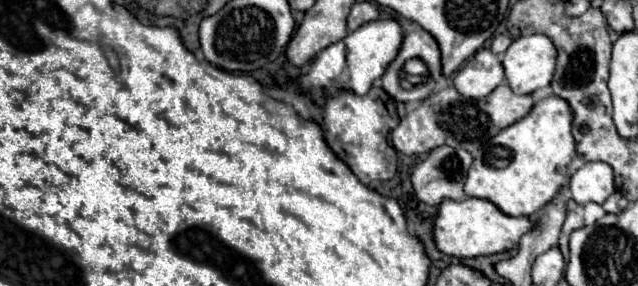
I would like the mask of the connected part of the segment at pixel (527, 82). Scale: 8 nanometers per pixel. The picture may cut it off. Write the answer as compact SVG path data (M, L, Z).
M543 34L521 36L505 52L503 66L505 66L507 84L517 94L533 94L537 88L549 86L549 82L553 78L553 72L555 72L555 62L557 62L557 50L547 36L543 36Z

